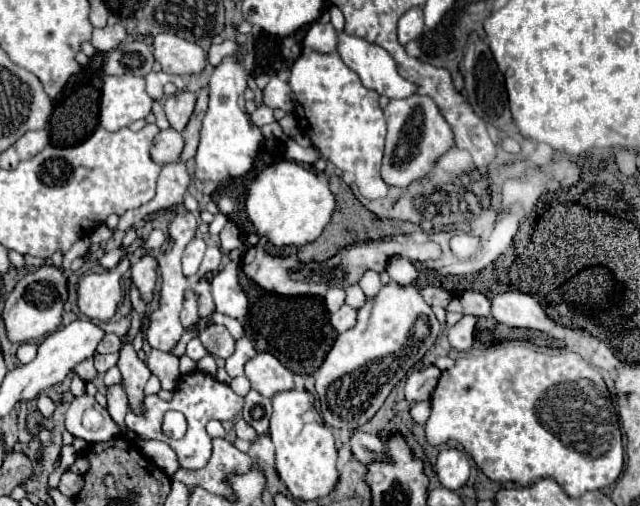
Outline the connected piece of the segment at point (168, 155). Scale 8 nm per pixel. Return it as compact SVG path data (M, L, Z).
M167 128L167 130L161 130L155 140L153 140L153 146L151 146L151 158L163 166L167 162L175 162L179 160L181 156L181 150L183 150L183 136L173 130L173 128Z

